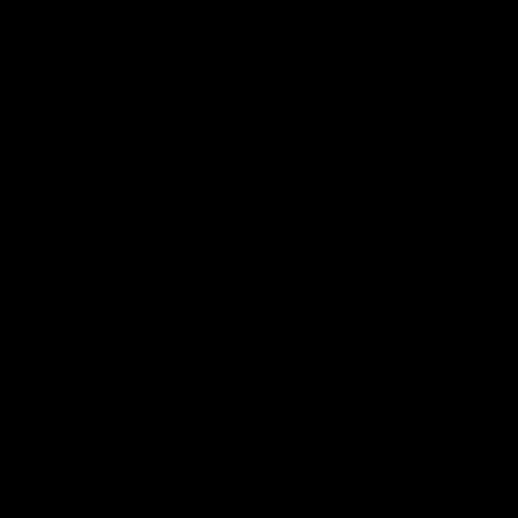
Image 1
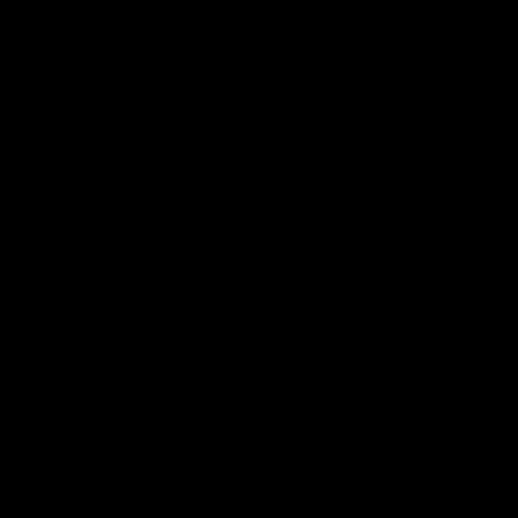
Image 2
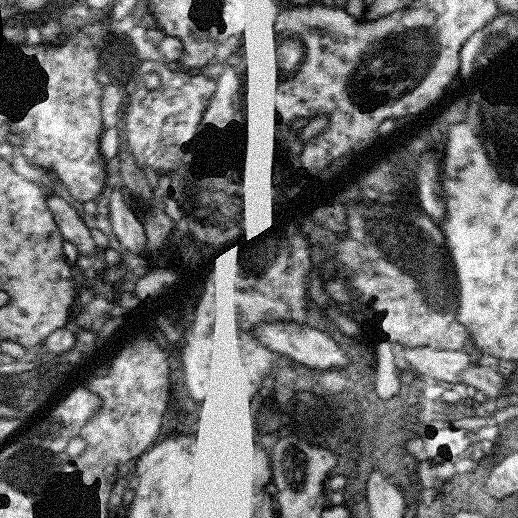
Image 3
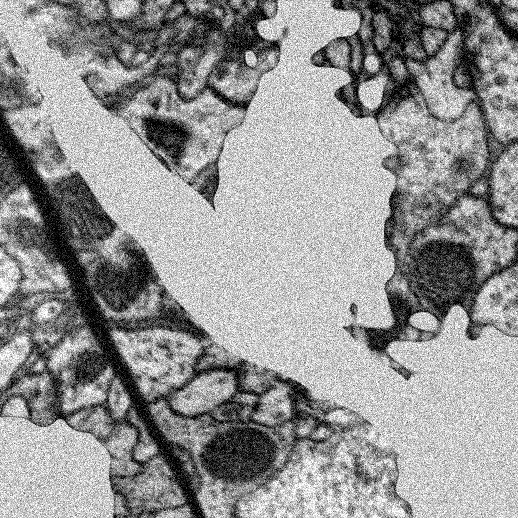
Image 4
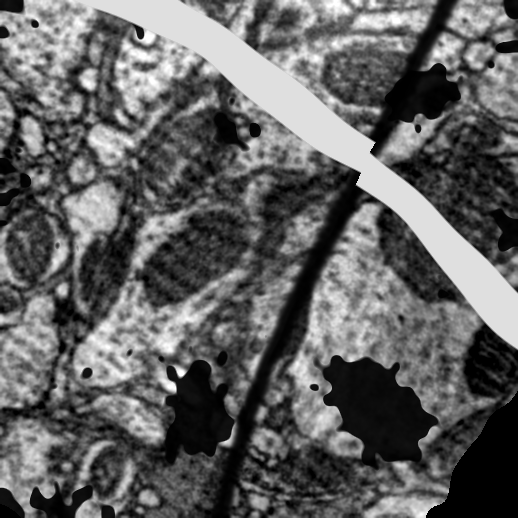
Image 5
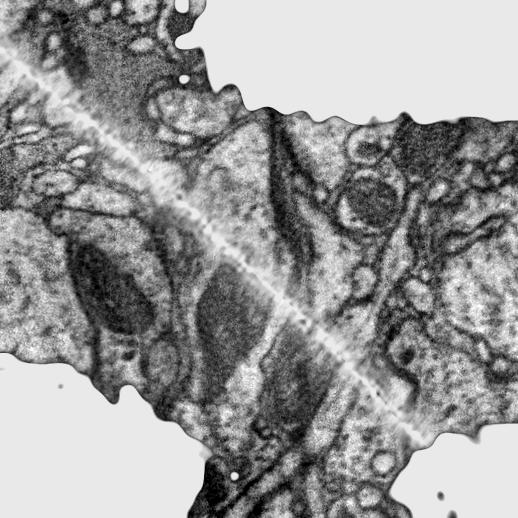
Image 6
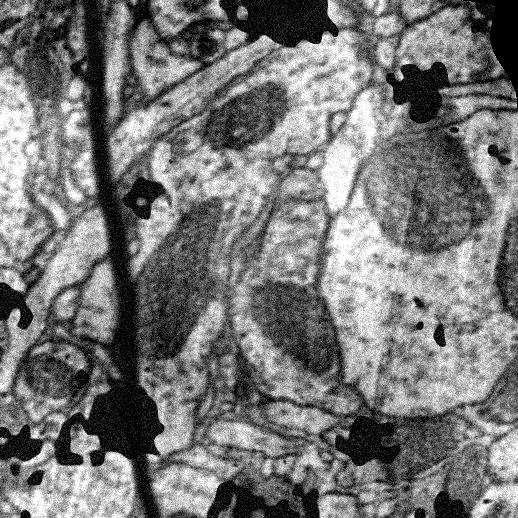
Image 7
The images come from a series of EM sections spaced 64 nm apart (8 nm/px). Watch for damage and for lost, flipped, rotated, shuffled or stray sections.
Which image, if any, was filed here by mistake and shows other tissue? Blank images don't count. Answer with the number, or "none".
4

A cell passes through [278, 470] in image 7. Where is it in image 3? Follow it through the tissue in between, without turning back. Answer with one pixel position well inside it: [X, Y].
[387, 377]

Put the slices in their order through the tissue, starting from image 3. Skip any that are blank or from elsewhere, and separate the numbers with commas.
3, 5, 6, 7

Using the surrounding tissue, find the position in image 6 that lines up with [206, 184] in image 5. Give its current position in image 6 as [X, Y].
[265, 364]

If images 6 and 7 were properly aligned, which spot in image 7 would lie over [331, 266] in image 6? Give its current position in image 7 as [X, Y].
[102, 315]

